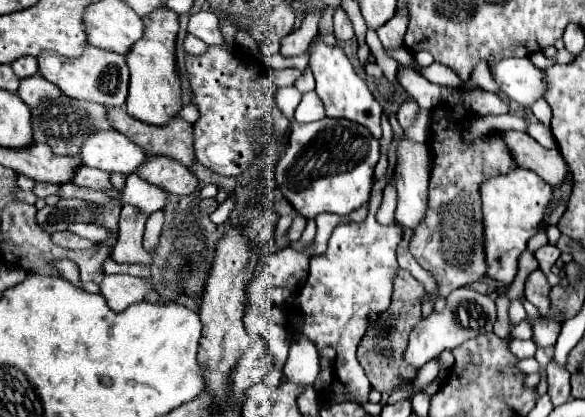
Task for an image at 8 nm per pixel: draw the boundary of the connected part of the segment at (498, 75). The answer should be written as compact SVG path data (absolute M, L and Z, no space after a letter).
M504 58L492 64L492 78L520 106L542 98L542 72L528 58Z

